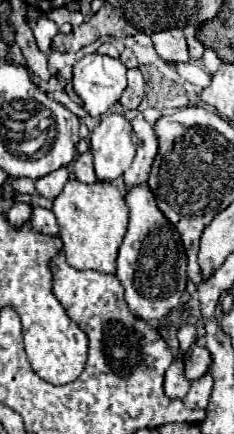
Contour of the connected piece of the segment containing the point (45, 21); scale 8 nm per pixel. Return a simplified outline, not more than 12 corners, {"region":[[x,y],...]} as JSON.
{"region":[[49,18],[33,24],[37,46],[43,54],[51,52],[53,38],[59,32]]}

